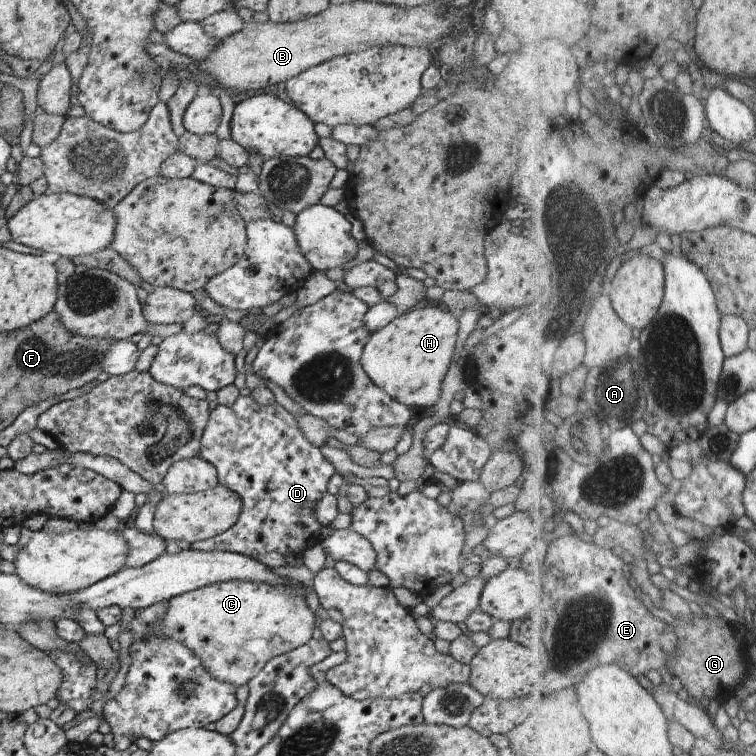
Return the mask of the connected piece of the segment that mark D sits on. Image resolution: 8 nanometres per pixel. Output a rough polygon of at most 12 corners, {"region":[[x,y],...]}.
{"region":[[277,402],[216,406],[200,456],[242,500],[198,551],[301,554],[334,464]]}

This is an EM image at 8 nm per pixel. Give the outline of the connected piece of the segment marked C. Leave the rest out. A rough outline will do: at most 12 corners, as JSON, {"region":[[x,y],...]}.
{"region":[[231,580],[169,599],[148,636],[239,688],[312,639],[292,586]]}

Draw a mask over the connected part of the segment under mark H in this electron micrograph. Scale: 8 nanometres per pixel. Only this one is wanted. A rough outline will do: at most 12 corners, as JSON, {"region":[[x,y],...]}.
{"region":[[437,307],[374,331],[360,364],[411,409],[431,407],[458,320]]}

